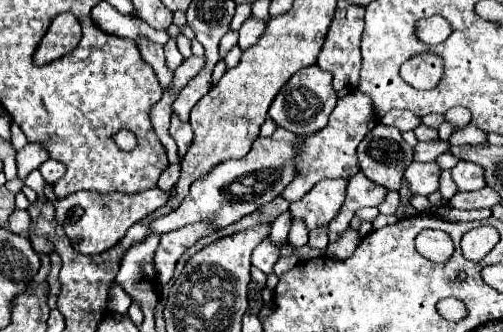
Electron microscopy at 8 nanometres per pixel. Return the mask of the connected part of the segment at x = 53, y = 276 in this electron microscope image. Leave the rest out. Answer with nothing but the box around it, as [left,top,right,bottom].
[48,254,62,306]

